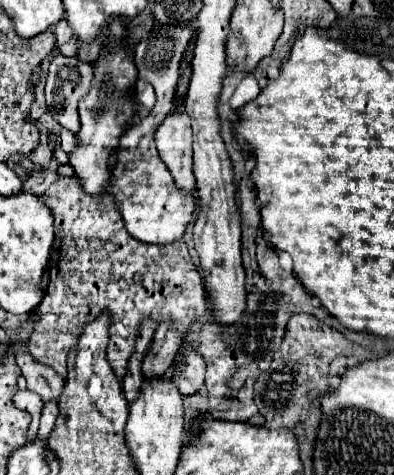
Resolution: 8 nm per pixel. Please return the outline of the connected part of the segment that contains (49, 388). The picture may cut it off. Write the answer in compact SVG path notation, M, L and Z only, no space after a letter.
M29 352L17 354L15 358L17 358L17 366L21 368L21 372L27 380L27 388L31 392L37 392L47 402L61 398L65 380L61 376L57 376L57 372L53 372L53 368L39 364Z

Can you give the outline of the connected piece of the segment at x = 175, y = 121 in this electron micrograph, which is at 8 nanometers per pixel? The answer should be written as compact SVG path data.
M173 108L173 112L161 122L155 132L155 142L161 160L173 174L177 190L183 194L195 194L195 178L191 172L191 128L183 108Z

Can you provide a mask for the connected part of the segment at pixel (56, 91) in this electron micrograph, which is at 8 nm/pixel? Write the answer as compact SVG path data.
M57 54L47 72L47 84L45 84L45 100L49 106L49 114L67 130L77 132L81 128L79 120L79 102L89 94L93 86L93 74L95 74L95 64L93 62L81 62L79 58L67 58L63 54Z

